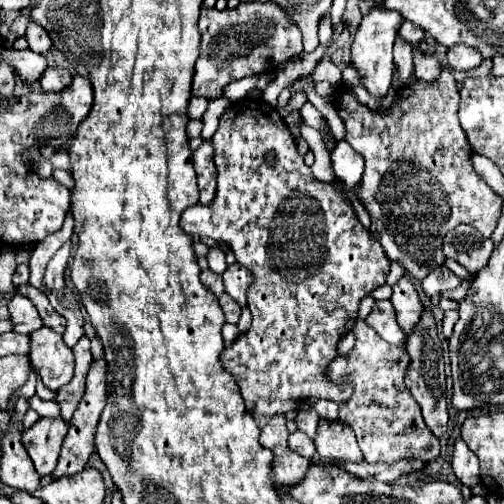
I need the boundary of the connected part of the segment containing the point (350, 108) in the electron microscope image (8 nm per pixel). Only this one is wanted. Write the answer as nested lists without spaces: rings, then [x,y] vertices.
[[[441,69],[435,81],[421,81],[413,77],[399,89],[393,105],[387,111],[373,111],[361,105],[347,87],[335,91],[335,111],[345,125],[345,141],[365,159],[365,171],[357,185],[357,199],[371,215],[371,233],[381,241],[387,257],[399,263],[407,275],[425,279],[435,267],[443,267],[443,237],[461,223],[471,223],[481,233],[493,233],[503,199],[475,173],[471,163],[471,145],[467,133],[457,121],[459,89],[449,69]]]

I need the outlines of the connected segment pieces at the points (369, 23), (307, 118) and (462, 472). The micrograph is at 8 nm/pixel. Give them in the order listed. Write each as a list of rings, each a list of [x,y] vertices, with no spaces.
[[[375,7],[363,15],[363,19],[355,31],[353,49],[351,49],[351,65],[361,71],[363,87],[375,97],[383,97],[391,85],[393,67],[395,67],[393,65],[393,41],[397,37],[401,23],[403,23],[403,17],[395,9]]]
[[[307,101],[303,107],[301,107],[301,117],[303,117],[303,121],[305,121],[305,125],[309,125],[309,127],[313,127],[313,129],[317,129],[317,131],[327,131],[329,135],[329,139],[333,139],[333,141],[337,141],[335,139],[335,135],[333,135],[333,131],[331,131],[331,127],[329,127],[329,123],[327,123],[327,119],[315,109],[315,105],[311,103],[311,101]]]
[[[457,437],[455,439],[455,445],[453,445],[453,471],[457,475],[457,479],[467,485],[467,487],[473,487],[477,485],[479,481],[479,459],[477,455],[467,447],[467,443]]]

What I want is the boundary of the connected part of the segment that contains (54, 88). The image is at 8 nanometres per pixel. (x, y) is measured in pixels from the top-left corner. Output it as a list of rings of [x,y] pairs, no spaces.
[[[47,67],[39,83],[47,93],[59,93],[61,89],[69,87],[71,73],[65,73],[61,67]]]

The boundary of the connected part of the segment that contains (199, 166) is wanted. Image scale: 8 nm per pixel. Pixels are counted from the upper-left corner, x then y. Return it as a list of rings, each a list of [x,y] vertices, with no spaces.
[[[203,141],[201,147],[193,153],[193,165],[199,175],[199,189],[207,189],[207,203],[215,197],[215,177],[217,167],[213,163],[213,145],[211,141]]]

